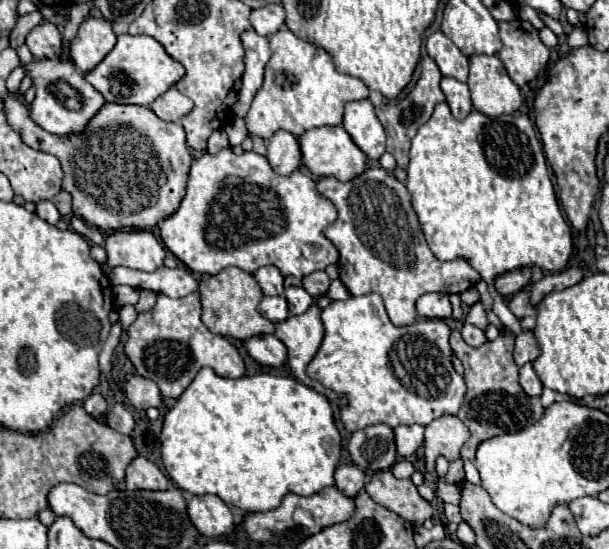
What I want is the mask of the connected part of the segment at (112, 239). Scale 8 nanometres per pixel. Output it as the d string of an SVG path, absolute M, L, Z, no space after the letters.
M150 229L112 231L104 241L104 249L108 253L110 267L122 265L138 271L154 271L166 257L164 245Z

